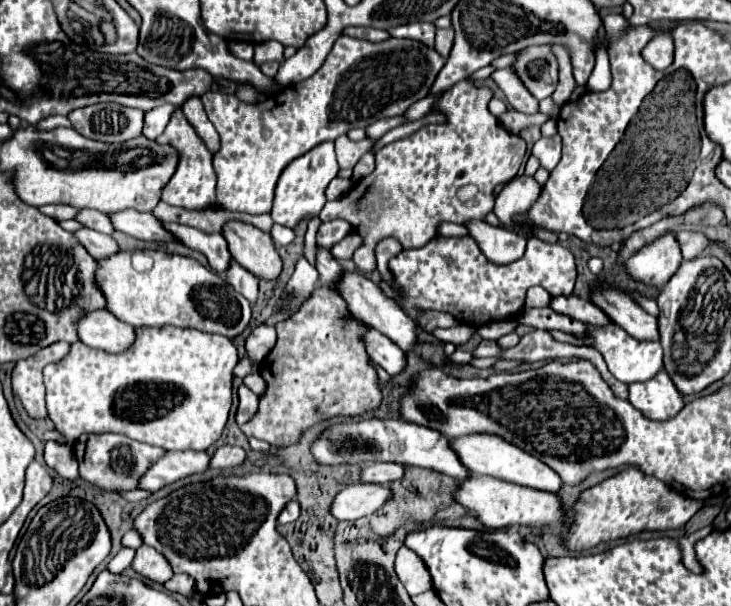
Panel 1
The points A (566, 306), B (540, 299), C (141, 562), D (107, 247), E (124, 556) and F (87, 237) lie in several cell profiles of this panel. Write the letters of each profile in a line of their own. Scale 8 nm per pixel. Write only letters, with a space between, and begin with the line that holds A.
A
B
C
D F
E

